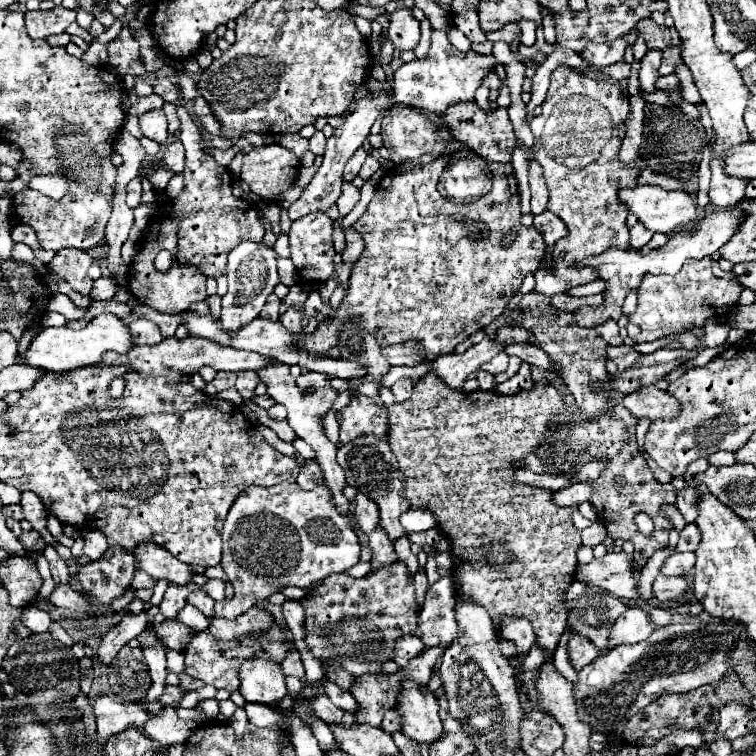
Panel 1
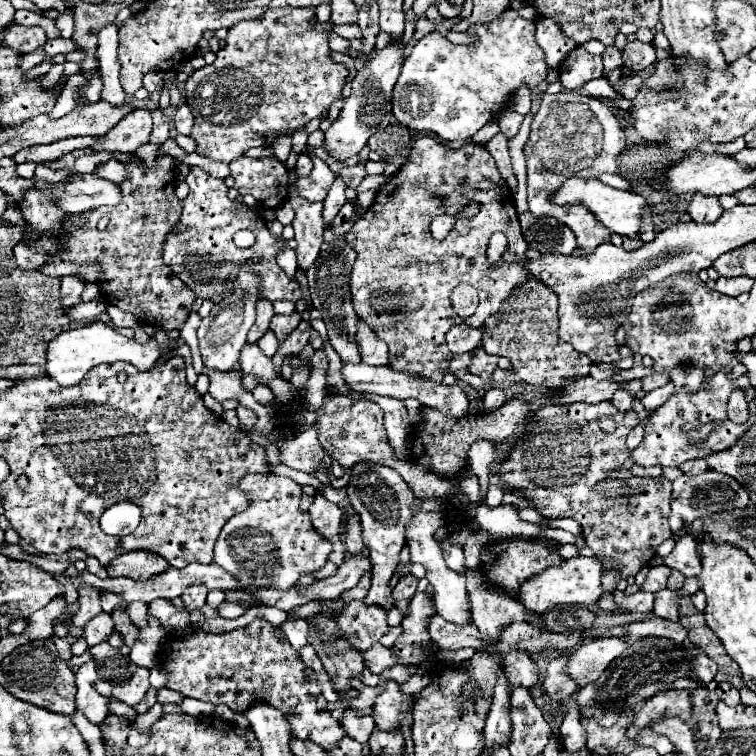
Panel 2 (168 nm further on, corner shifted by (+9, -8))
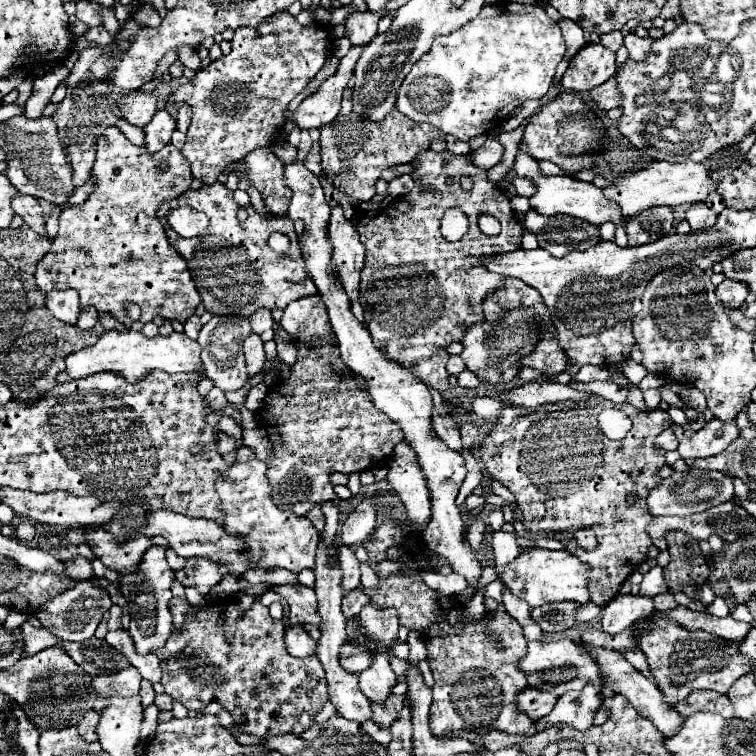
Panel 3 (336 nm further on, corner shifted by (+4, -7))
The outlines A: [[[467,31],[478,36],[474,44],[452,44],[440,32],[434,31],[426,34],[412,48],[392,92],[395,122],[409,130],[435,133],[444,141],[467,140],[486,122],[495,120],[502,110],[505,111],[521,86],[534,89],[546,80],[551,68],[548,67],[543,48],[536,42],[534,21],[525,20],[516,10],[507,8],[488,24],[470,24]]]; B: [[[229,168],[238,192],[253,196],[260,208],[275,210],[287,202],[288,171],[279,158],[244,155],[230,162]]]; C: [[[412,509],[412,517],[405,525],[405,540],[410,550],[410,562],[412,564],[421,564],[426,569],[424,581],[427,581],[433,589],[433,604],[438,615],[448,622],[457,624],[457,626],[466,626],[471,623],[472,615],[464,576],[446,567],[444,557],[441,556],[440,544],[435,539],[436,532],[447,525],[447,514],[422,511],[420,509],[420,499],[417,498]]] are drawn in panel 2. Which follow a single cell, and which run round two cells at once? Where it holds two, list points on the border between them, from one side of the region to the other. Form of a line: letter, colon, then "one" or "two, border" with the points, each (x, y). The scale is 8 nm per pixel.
A: one
B: one
C: one

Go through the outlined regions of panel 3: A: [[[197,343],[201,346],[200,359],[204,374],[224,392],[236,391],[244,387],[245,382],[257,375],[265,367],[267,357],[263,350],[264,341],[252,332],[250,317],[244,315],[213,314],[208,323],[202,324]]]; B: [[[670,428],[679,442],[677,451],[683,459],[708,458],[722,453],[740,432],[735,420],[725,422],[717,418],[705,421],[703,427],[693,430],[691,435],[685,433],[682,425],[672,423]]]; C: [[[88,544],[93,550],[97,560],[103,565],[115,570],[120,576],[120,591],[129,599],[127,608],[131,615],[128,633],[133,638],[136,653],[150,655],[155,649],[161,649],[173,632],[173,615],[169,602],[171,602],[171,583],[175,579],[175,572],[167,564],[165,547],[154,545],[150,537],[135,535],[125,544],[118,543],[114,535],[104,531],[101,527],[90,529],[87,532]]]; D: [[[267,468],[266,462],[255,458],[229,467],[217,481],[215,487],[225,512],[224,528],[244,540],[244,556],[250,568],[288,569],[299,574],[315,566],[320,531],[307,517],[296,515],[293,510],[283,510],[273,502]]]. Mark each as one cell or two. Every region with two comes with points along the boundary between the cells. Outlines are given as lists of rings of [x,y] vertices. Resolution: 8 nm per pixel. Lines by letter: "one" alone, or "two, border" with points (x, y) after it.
A: two, border (251, 331), (241, 343), (248, 378)
B: one
C: two, border (153, 545), (144, 553), (136, 567), (120, 576)
D: one

